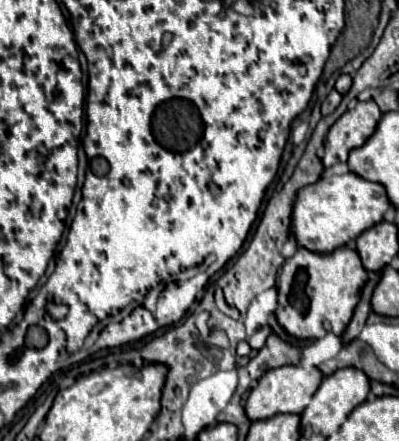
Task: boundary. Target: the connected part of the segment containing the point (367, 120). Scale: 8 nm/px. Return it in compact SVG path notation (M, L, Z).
M360 101L354 109L346 111L328 131L324 167L344 163L352 149L358 149L374 133L380 121L380 109L374 101Z

